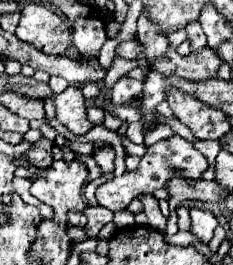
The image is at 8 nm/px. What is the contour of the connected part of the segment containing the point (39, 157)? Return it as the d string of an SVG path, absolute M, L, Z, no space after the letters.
M39 140L24 156L27 156L37 167L48 168L54 161L51 151L54 143L50 140Z

